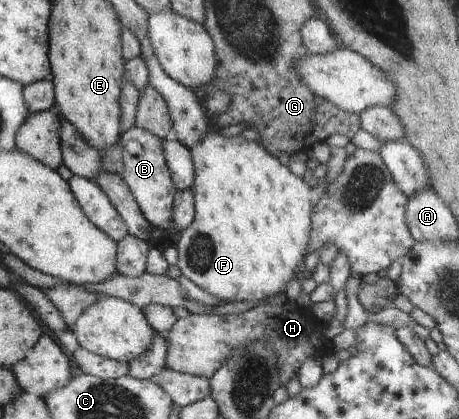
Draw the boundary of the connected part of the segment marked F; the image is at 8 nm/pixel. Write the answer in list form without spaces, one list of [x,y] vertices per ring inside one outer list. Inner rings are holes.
[[[208,132],[205,138],[199,141],[199,144],[195,144],[193,148],[190,148],[190,152],[195,168],[195,180],[191,188],[194,196],[195,212],[193,222],[181,231],[181,237],[177,242],[178,260],[176,265],[181,274],[185,278],[189,278],[203,291],[225,302],[241,302],[241,300],[255,302],[285,293],[288,283],[295,280],[299,272],[305,271],[305,254],[309,252],[308,242],[312,224],[311,213],[327,188],[327,180],[320,179],[315,187],[309,187],[302,177],[298,177],[289,167],[279,163],[277,157],[259,146],[257,141],[245,140],[241,135],[229,138],[229,136],[223,136],[223,134],[217,134],[217,132]]]

